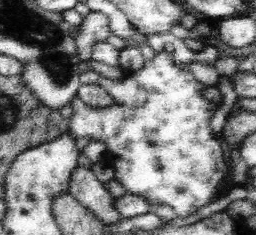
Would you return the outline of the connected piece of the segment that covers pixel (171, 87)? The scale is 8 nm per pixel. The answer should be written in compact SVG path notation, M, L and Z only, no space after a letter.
M166 45L151 60L145 60L139 71L130 71L121 80L108 79L95 71L82 70L82 85L101 86L113 98L113 107L97 109L85 105L79 97L71 101L70 130L73 138L87 137L91 141L101 141L107 146L106 162L114 169L114 179L126 191L142 197L153 207L155 203L169 205L179 218L187 218L218 197L219 183L226 173L224 147L218 136L211 130L211 118L216 104L203 96L206 85L199 83L187 68L179 68L173 60L173 51Z

